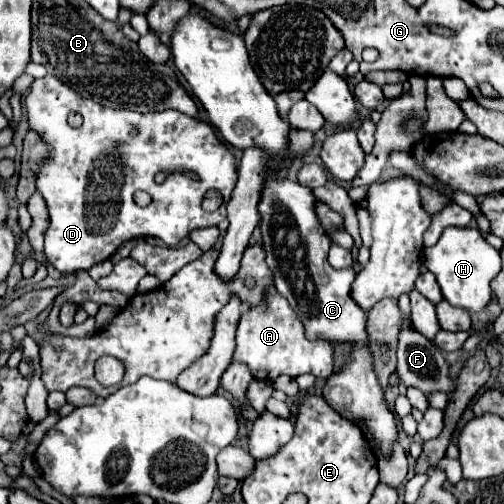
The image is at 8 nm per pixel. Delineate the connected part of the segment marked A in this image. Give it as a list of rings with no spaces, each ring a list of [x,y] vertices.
[[[273,285],[267,287],[261,305],[243,311],[237,327],[235,359],[247,363],[253,377],[261,381],[271,381],[281,373],[289,377],[313,373],[315,377],[325,379],[333,371],[333,347],[323,341],[307,341],[301,321],[287,305],[287,299],[279,297]]]

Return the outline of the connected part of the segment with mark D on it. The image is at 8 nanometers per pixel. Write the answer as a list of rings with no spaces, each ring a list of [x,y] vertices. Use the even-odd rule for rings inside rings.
[[[45,75],[35,79],[27,97],[27,123],[29,129],[39,133],[41,139],[51,147],[51,153],[45,157],[37,173],[37,191],[47,201],[49,209],[49,229],[45,233],[45,255],[47,261],[61,273],[65,271],[87,271],[93,265],[111,259],[115,251],[135,237],[159,237],[165,245],[177,245],[191,229],[217,225],[225,219],[225,207],[235,187],[235,157],[231,151],[217,139],[209,123],[197,121],[195,117],[183,115],[175,109],[161,113],[137,113],[127,109],[109,109],[95,101],[79,97],[71,87],[59,81],[55,75]],[[75,111],[83,115],[83,125],[73,129],[67,123],[67,115]],[[137,127],[137,135],[131,135],[131,129]],[[185,171],[191,171],[195,177],[187,177]],[[157,173],[169,173],[161,185],[155,183]],[[141,189],[151,195],[147,207],[139,207],[133,201],[133,193]],[[207,191],[219,191],[223,195],[223,207],[215,213],[205,213],[201,201]]]

